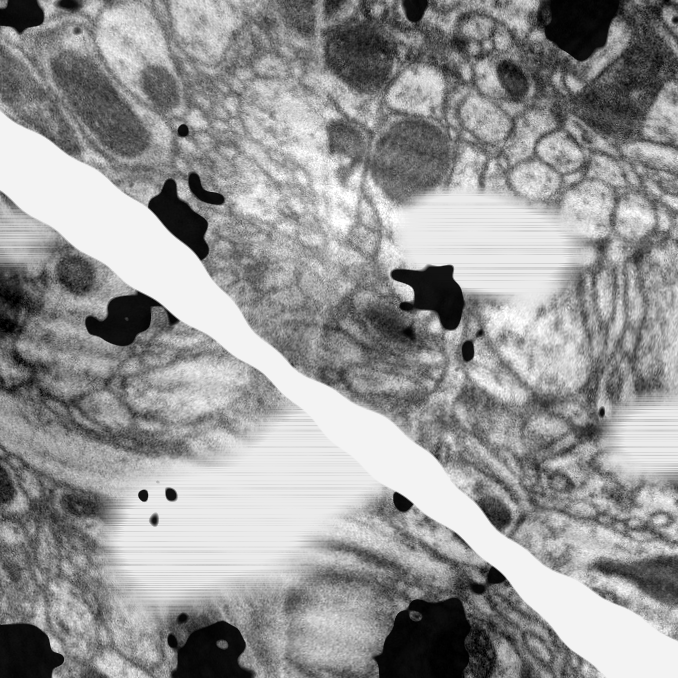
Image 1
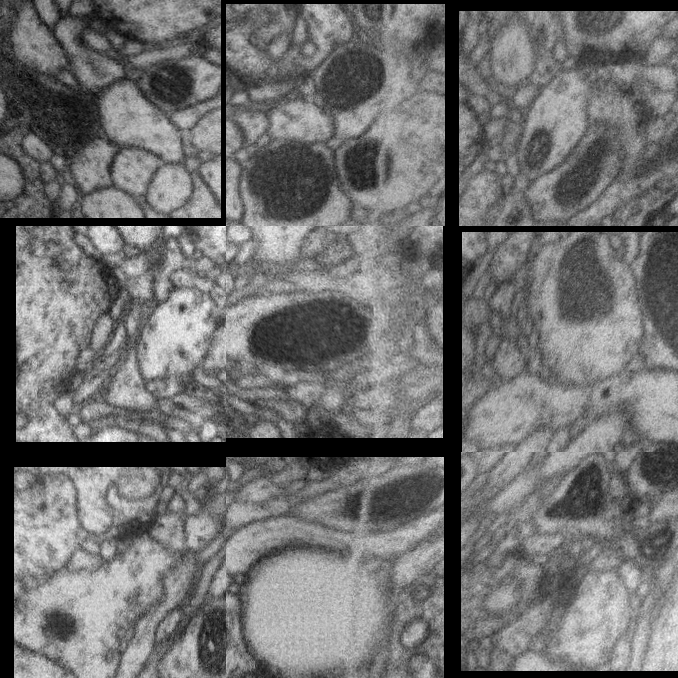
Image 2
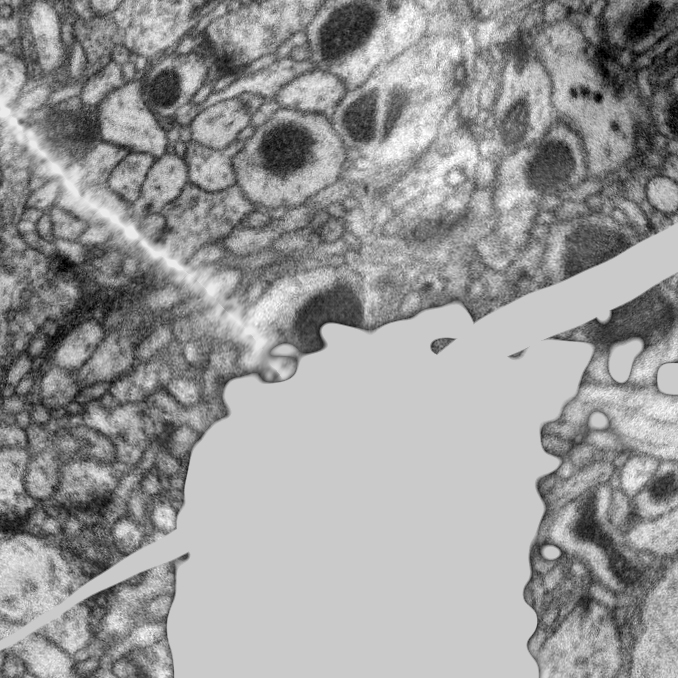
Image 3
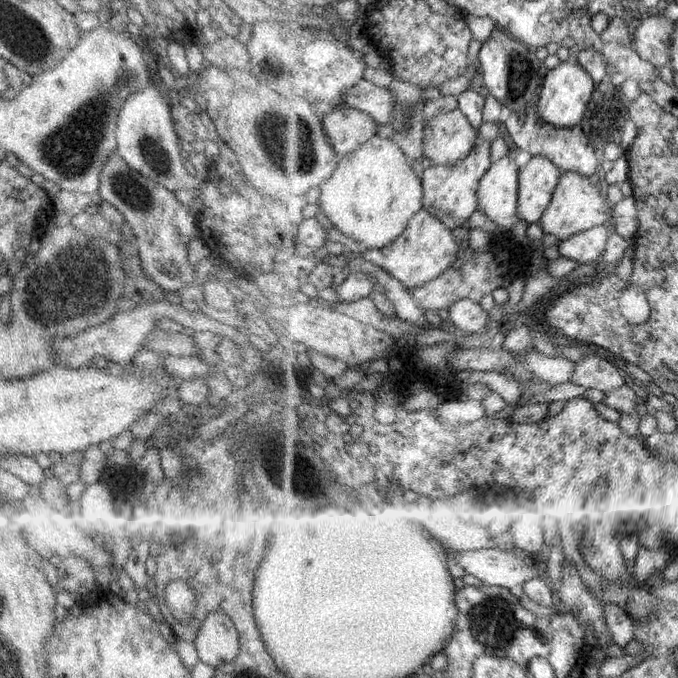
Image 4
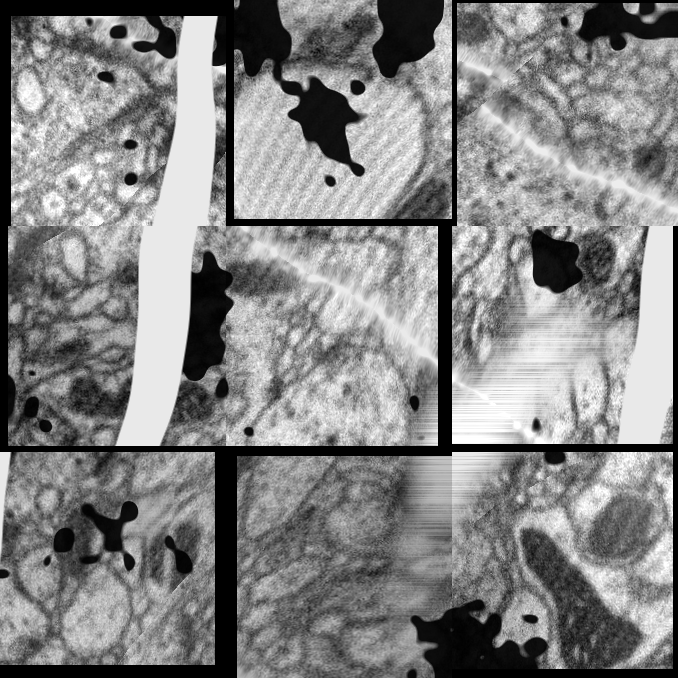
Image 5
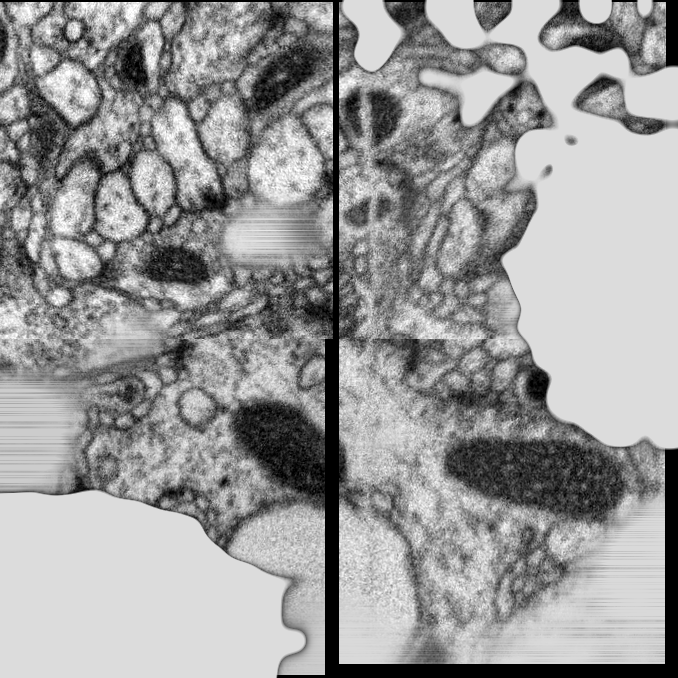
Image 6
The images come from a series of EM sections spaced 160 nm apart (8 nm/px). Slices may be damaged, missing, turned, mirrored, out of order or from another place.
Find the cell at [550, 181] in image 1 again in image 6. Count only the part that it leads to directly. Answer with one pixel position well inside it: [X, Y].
[150, 180]

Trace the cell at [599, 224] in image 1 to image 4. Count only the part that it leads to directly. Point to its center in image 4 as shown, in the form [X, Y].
[577, 208]

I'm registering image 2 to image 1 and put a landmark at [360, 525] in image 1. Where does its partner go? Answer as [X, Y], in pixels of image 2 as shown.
[289, 514]

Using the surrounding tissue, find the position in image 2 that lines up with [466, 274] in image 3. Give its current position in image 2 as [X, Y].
[479, 321]

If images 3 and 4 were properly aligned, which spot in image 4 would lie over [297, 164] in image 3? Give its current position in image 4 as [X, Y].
[359, 210]

